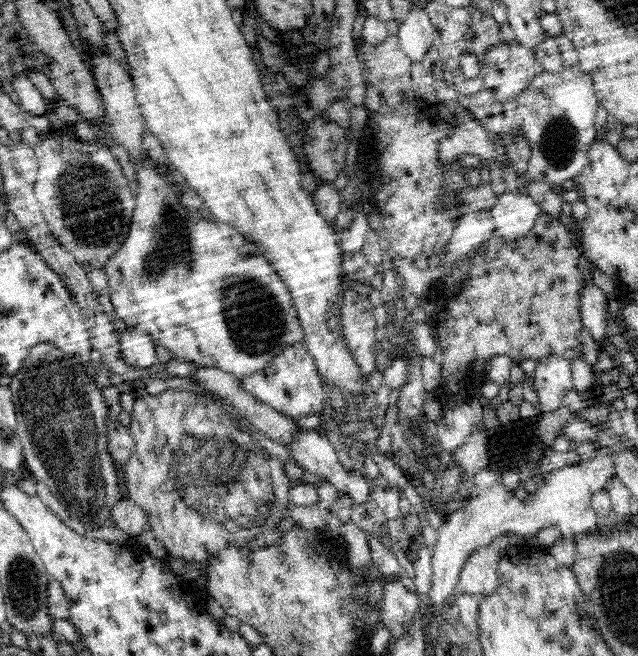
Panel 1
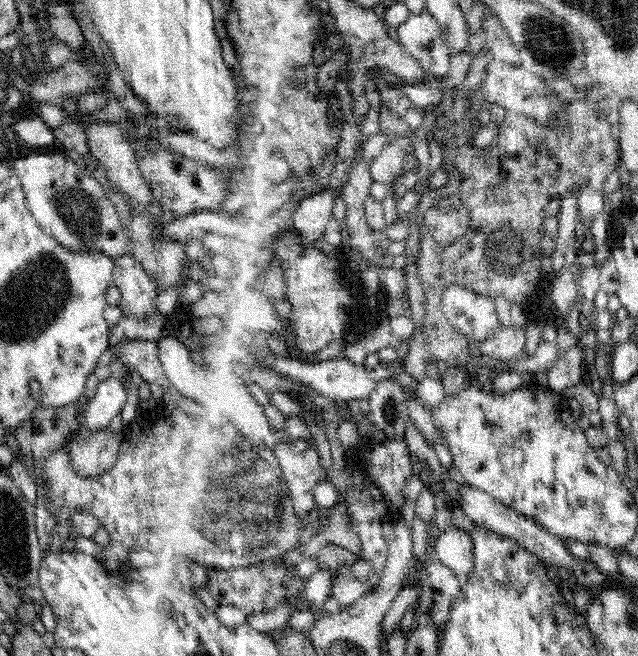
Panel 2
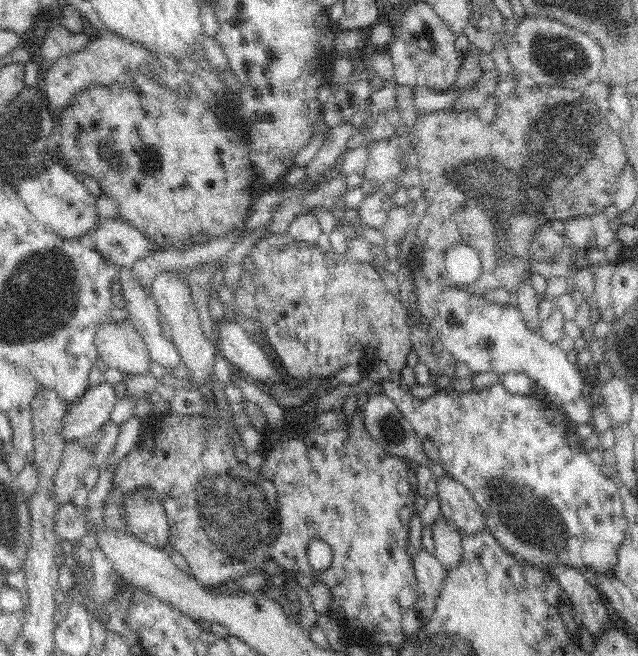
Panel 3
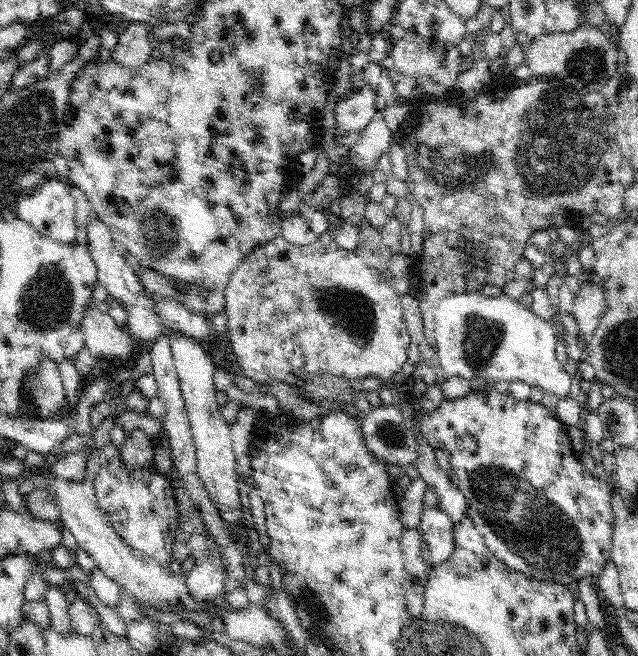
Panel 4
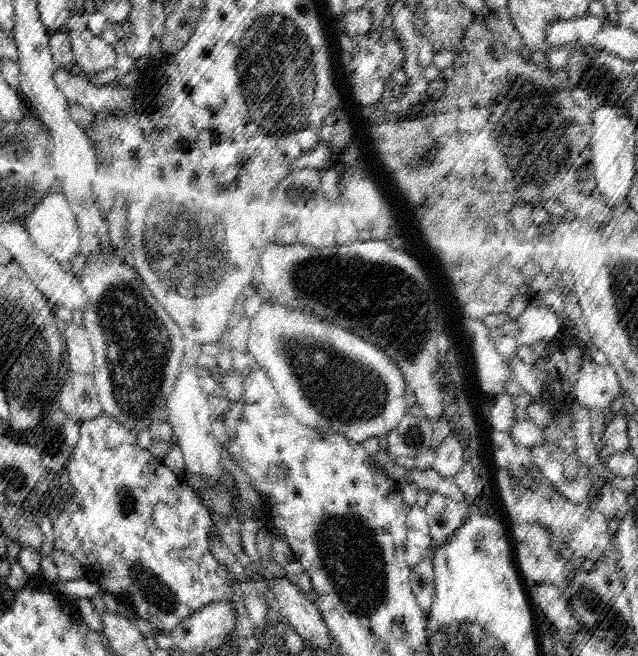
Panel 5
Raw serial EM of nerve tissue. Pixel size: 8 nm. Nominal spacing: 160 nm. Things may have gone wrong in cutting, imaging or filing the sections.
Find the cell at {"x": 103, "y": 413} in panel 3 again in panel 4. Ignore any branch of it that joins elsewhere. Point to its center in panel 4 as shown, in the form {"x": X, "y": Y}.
{"x": 38, "y": 437}

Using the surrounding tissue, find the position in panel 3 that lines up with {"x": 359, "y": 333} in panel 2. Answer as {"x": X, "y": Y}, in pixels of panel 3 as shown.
{"x": 357, "y": 339}

